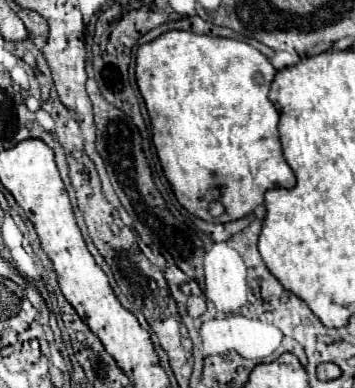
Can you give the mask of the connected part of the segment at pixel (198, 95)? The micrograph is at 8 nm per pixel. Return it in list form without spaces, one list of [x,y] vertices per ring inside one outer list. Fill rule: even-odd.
[[[167,31],[155,41],[139,47],[135,73],[151,117],[153,145],[161,167],[171,181],[175,197],[191,215],[209,223],[243,219],[263,203],[265,191],[275,187],[291,189],[295,185],[295,175],[279,143],[279,113],[269,101],[269,87],[277,71],[255,47],[237,39],[207,37],[191,31]],[[211,201],[221,201],[225,205],[225,213],[219,219],[211,217],[207,211]]]

